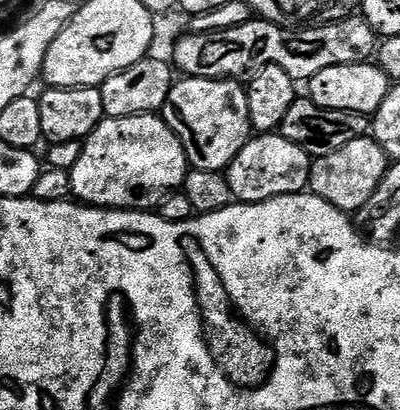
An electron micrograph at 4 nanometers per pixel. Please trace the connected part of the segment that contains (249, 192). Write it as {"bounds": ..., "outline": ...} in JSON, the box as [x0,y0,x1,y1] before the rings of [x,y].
{"bounds":[226,134,313,204],"outline":[[[256,134],[238,150],[238,158],[230,162],[226,177],[230,184],[233,201],[241,204],[257,204],[286,194],[298,194],[308,188],[309,172],[313,157],[294,146],[290,138],[279,134]]]}

